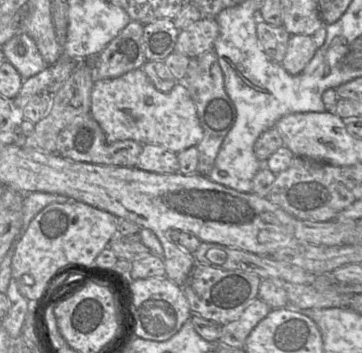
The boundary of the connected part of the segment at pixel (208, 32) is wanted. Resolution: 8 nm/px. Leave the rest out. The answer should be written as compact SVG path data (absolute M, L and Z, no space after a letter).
M205 17L179 31L174 52L189 58L213 50L219 35L216 17Z

